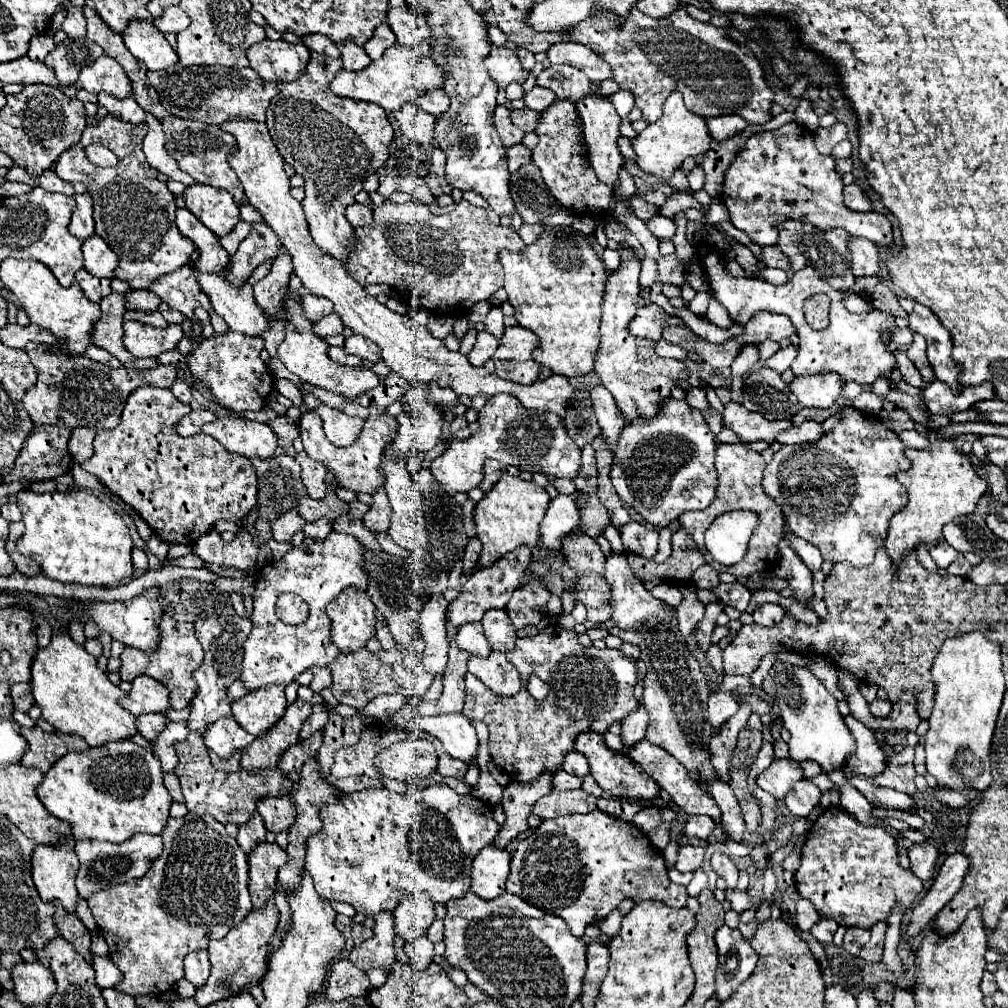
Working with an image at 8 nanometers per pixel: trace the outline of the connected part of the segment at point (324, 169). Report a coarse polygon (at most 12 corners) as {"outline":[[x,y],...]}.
{"outline":[[314,56],[278,84],[266,124],[304,178],[314,242],[346,262],[344,216],[388,160],[376,104],[328,86],[342,60]]}

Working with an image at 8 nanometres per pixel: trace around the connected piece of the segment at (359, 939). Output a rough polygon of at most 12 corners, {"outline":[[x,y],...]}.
{"outline":[[362,924],[352,928],[354,946],[372,938],[374,932]]}

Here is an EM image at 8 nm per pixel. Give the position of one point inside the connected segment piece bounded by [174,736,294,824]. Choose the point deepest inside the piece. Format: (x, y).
(228, 796)

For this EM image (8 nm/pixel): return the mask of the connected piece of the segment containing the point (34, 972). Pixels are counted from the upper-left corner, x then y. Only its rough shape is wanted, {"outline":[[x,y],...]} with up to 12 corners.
{"outline":[[20,962],[10,974],[24,1006],[46,1006],[54,976],[38,962]]}

